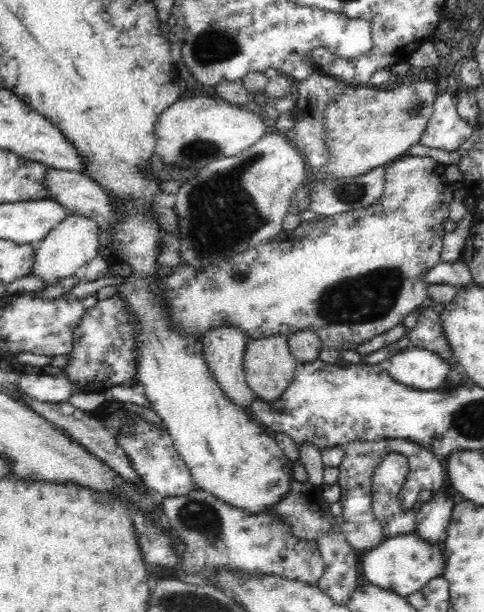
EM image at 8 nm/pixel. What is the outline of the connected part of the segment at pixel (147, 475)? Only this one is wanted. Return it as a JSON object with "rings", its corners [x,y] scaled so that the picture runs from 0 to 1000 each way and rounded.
{"rings":[[[287,688],[281,708],[271,711],[236,711],[242,724],[258,735],[264,752],[275,758],[281,775],[302,792],[335,815],[395,807],[405,799],[393,766],[374,750],[357,717],[343,703],[324,694]]]}

